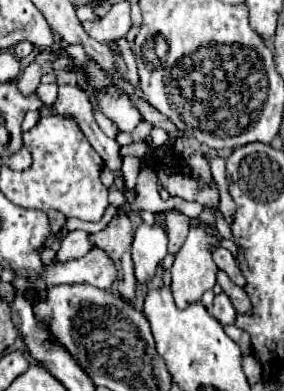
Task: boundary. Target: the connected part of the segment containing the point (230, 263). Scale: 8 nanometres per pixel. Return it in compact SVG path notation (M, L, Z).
M217 248L217 250L213 250L213 260L215 260L215 264L219 266L219 270L227 272L227 274L229 274L229 278L231 278L237 286L245 288L247 280L245 280L245 276L241 274L241 270L237 268L235 258L231 256L231 252L229 252L229 250L225 250L225 248Z

